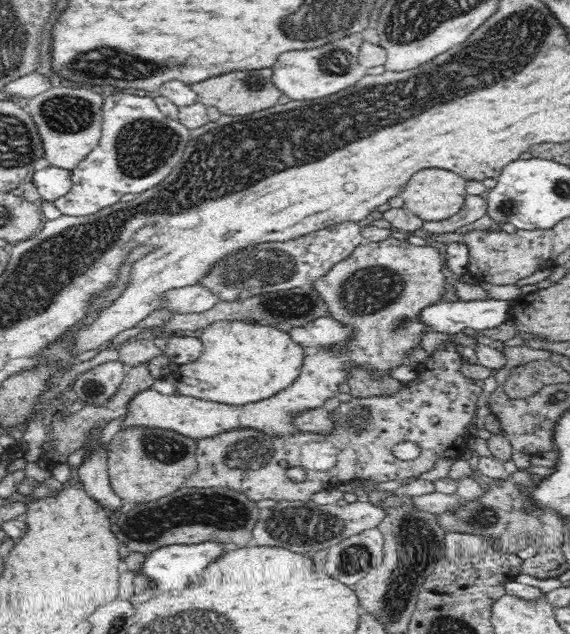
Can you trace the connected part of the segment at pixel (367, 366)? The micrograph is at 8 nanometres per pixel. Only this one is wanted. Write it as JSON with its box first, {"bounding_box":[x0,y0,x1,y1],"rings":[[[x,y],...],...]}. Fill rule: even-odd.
{"bounding_box":[120,236,448,442],"rings":[[[390,236],[380,242],[365,242],[358,245],[350,256],[334,263],[326,273],[310,284],[320,300],[326,304],[327,316],[349,328],[350,336],[339,343],[330,343],[325,347],[317,347],[314,351],[307,351],[302,359],[300,374],[290,387],[281,390],[272,398],[254,404],[232,406],[178,392],[171,395],[162,394],[152,386],[140,390],[128,401],[120,428],[122,431],[128,431],[130,428],[170,430],[196,442],[242,430],[256,431],[274,439],[295,437],[300,432],[296,418],[310,410],[323,408],[326,400],[336,398],[342,390],[340,386],[346,386],[353,377],[354,370],[365,370],[374,381],[386,381],[391,378],[392,370],[408,364],[410,352],[422,346],[422,336],[433,331],[432,325],[428,325],[422,319],[422,310],[446,302],[448,296],[446,294],[448,278],[444,274],[445,258],[442,258],[442,255],[438,248],[429,244],[415,246]]]}

